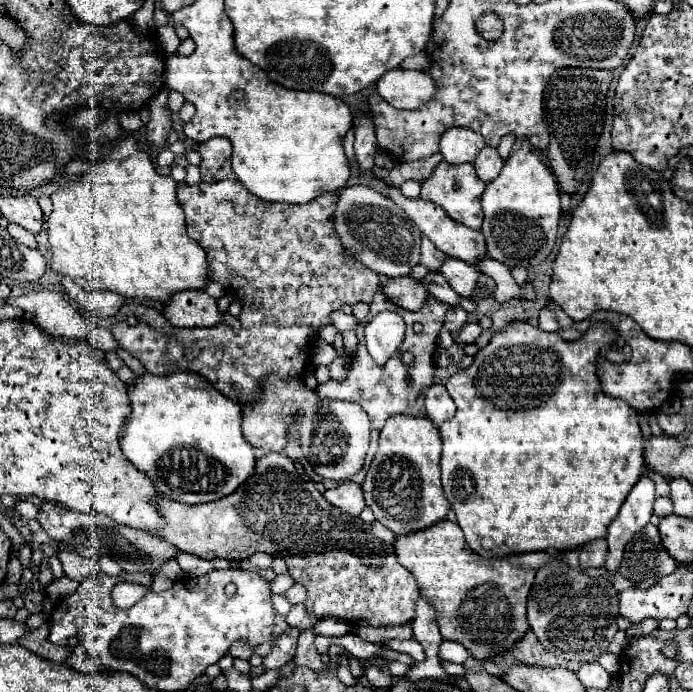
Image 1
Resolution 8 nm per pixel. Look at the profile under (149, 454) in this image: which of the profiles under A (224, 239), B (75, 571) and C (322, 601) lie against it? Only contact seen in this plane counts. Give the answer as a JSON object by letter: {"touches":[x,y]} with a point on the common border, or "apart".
{"A":{"touches":[200,376]},"B":"apart","C":{"touches":[217,498]}}

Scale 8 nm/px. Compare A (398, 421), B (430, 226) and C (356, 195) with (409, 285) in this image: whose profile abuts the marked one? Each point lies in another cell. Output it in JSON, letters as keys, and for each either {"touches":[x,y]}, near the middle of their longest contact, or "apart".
{"A":"apart","B":"apart","C":{"touches":[396,277]}}

